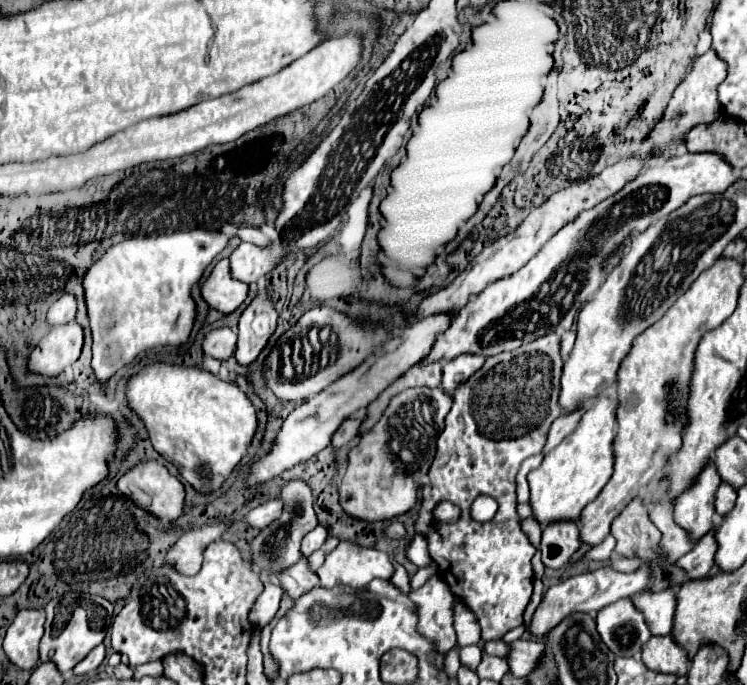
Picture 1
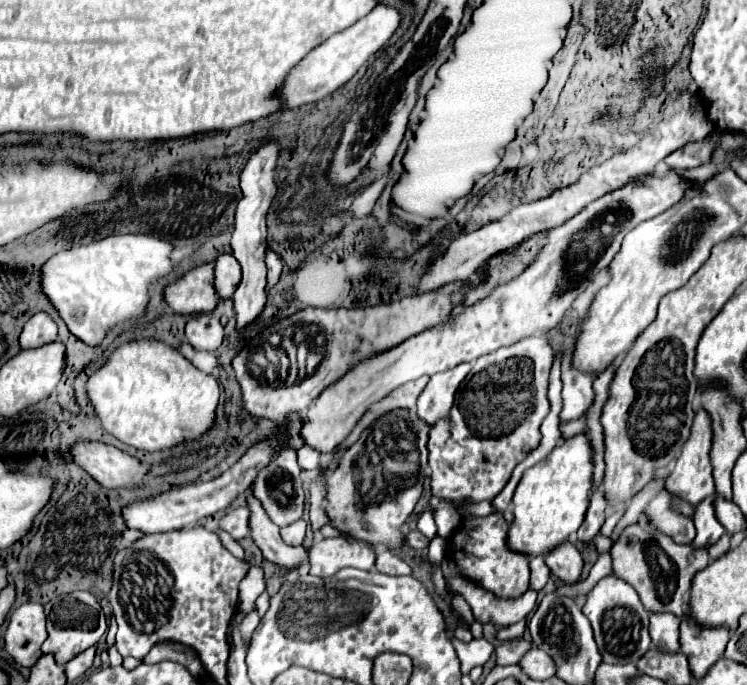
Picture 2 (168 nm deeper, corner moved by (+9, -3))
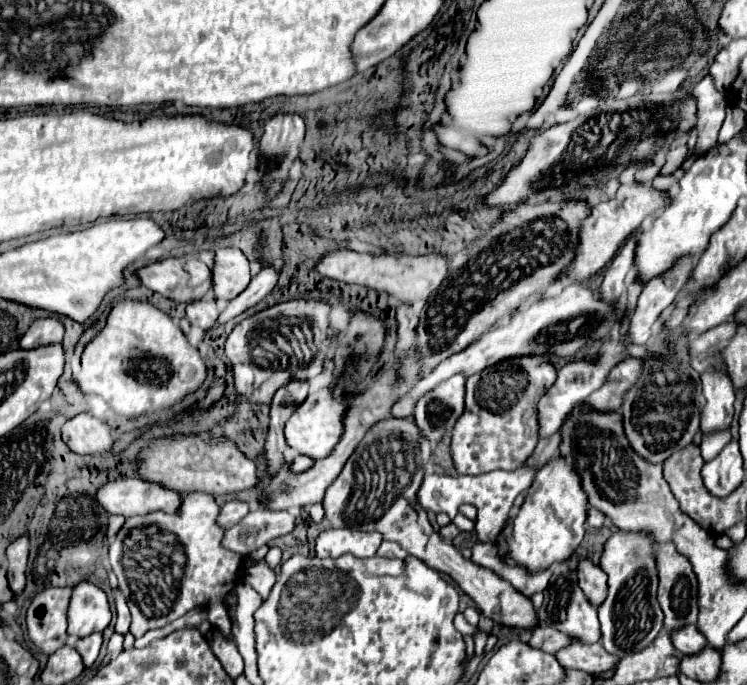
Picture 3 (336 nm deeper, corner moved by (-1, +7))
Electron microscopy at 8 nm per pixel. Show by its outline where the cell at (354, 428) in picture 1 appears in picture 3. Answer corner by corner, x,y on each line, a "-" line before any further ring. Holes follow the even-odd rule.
298,454
298,456
294,456
294,460
290,462
290,470
292,470
292,472
304,472
304,470
308,470
312,464
314,464
312,458
306,458
306,456

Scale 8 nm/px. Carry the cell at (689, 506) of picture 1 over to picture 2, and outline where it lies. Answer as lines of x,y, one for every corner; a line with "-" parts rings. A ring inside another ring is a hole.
698,410
696,418
694,418
694,426
692,426
692,434
688,438
688,442
682,448
680,458
676,460
676,466
672,470
672,474
666,480
666,490
670,494
674,494
678,500
688,502
690,506
698,506
702,500
706,500
708,496
712,496
714,490
714,480
712,480
712,466
710,466
710,440
712,440
712,430
710,430
710,420
706,410

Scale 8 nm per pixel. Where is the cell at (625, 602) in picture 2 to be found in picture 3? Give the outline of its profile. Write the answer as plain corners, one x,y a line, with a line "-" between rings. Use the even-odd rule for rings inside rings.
614,530
604,544
600,568
608,574
608,598
598,608
602,626
602,646
620,658
646,648
660,632
664,614
656,600
658,570
654,560
654,540
644,532

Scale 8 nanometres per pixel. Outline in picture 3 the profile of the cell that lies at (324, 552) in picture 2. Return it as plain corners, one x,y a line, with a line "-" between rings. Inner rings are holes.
350,528
324,530
316,538
318,558
338,558
342,554
354,554
356,558
370,558
376,554
382,536
378,532
360,532

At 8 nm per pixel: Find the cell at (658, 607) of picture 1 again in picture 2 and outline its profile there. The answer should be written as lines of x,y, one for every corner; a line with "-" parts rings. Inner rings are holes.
650,612
650,638
662,652
678,652
678,628
682,618
668,612

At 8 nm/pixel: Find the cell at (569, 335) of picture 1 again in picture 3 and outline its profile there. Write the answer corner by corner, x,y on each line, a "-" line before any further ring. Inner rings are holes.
526,466
512,470
512,472
494,470
494,472
480,474
480,476
446,476
446,474
428,472
416,494
418,494
418,504
424,510
433,511
435,514
446,512
450,518
456,516
462,504
474,505
477,509
475,530
478,540
496,544
498,536
510,524
510,508
514,504
514,498
520,492
524,492
532,484
532,480
534,480
534,470

